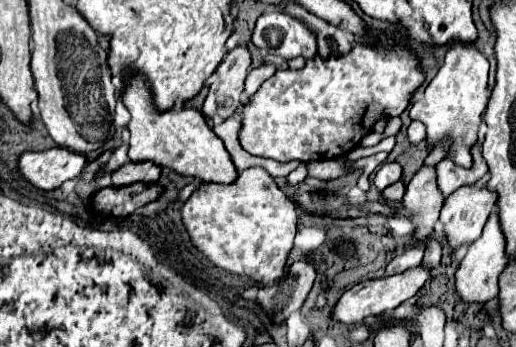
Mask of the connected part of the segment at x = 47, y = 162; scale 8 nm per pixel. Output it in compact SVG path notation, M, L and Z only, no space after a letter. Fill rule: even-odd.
M51 148L43 152L25 152L19 160L19 170L33 186L41 190L55 190L63 182L79 178L85 164L85 154L69 152L65 148Z

